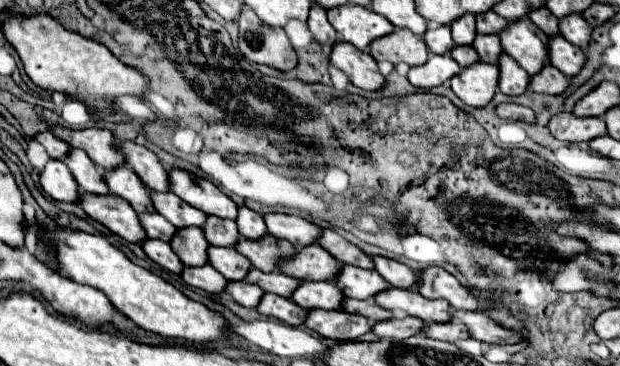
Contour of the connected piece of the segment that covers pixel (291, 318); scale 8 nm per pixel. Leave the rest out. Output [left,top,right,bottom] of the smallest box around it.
[256,293,306,325]

